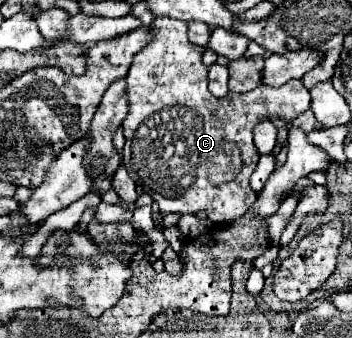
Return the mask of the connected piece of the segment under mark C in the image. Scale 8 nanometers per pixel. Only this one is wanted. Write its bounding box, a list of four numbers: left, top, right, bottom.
[123,16,309,224]

